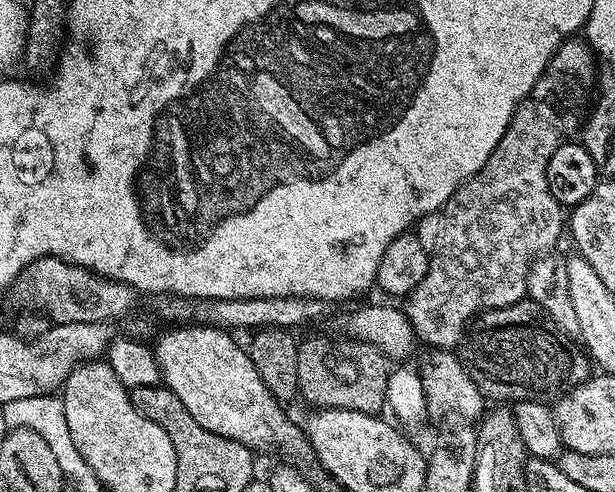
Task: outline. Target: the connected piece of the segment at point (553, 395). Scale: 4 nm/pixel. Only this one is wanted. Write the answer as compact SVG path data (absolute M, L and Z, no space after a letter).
M524 305L515 307L489 307L471 320L462 343L462 358L470 381L478 385L485 400L501 399L501 404L515 405L522 401L538 401L551 404L565 391L574 390L579 383L589 378L590 359L579 346L571 347L569 340L562 337L555 327L542 321L539 314L531 315Z

